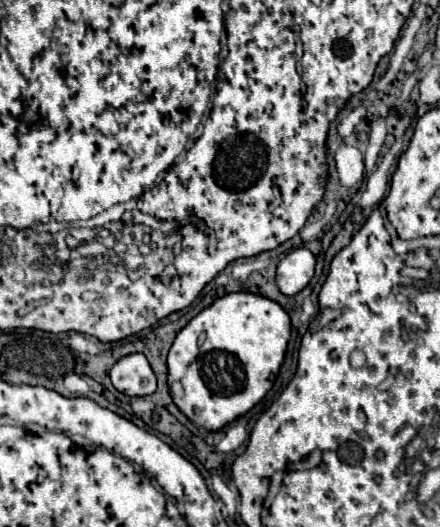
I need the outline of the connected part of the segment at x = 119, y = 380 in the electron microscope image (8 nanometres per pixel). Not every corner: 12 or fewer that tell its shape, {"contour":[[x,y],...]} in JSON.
{"contour":[[141,353],[121,357],[109,371],[113,387],[145,397],[157,387]]}

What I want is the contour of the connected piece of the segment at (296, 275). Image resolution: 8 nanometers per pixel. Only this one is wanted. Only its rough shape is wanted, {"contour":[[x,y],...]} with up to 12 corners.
{"contour":[[291,251],[277,265],[277,287],[293,297],[311,281],[315,257]]}

